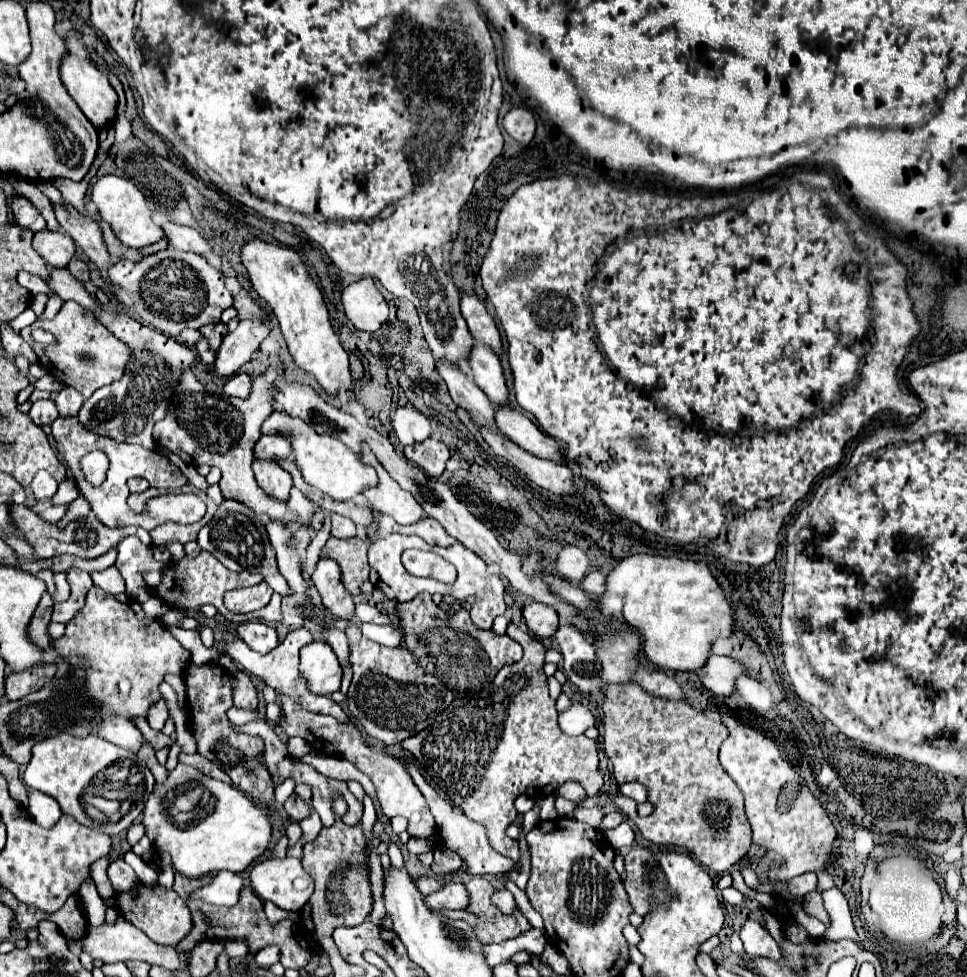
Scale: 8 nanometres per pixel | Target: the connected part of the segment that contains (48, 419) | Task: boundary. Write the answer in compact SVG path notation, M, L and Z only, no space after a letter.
M45 399L45 401L35 401L35 403L31 405L31 409L29 409L29 413L27 413L27 415L31 417L33 425L37 425L37 427L51 425L51 423L59 417L57 407L55 407L55 403L53 403L51 399Z

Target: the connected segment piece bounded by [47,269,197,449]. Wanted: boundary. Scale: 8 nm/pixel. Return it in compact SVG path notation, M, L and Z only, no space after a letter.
M51 269L51 279L47 281L47 284L63 301L73 299L79 305L83 305L85 309L91 309L97 315L97 319L113 335L117 335L121 341L125 341L131 347L131 353L133 353L121 381L101 387L89 399L85 399L83 407L79 409L77 419L91 433L111 437L121 443L133 443L133 445L141 445L145 449L153 449L155 447L153 437L151 437L153 425L165 417L169 399L179 383L181 371L189 369L197 361L197 355L193 353L193 349L185 347L183 343L175 341L173 337L167 337L159 331L153 331L149 327L141 325L127 313L105 311L101 307L101 303L85 289L85 285L81 281L77 281L67 269Z

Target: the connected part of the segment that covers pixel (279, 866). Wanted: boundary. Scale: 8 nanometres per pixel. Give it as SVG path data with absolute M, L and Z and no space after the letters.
M293 857L265 859L253 865L249 881L261 901L271 901L285 911L301 911L313 893L313 879Z

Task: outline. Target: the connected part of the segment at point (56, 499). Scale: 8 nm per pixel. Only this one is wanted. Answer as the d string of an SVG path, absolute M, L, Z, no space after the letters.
M65 479L63 483L59 483L57 493L51 497L53 505L69 505L79 497L79 489L75 487L73 479Z

